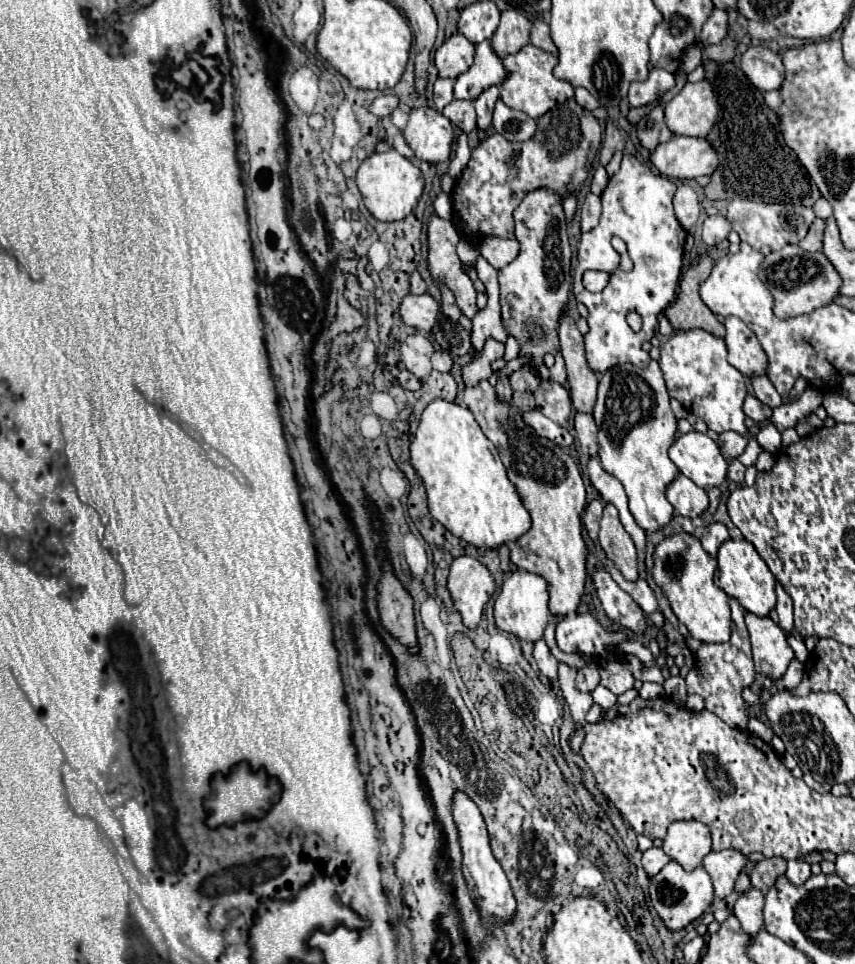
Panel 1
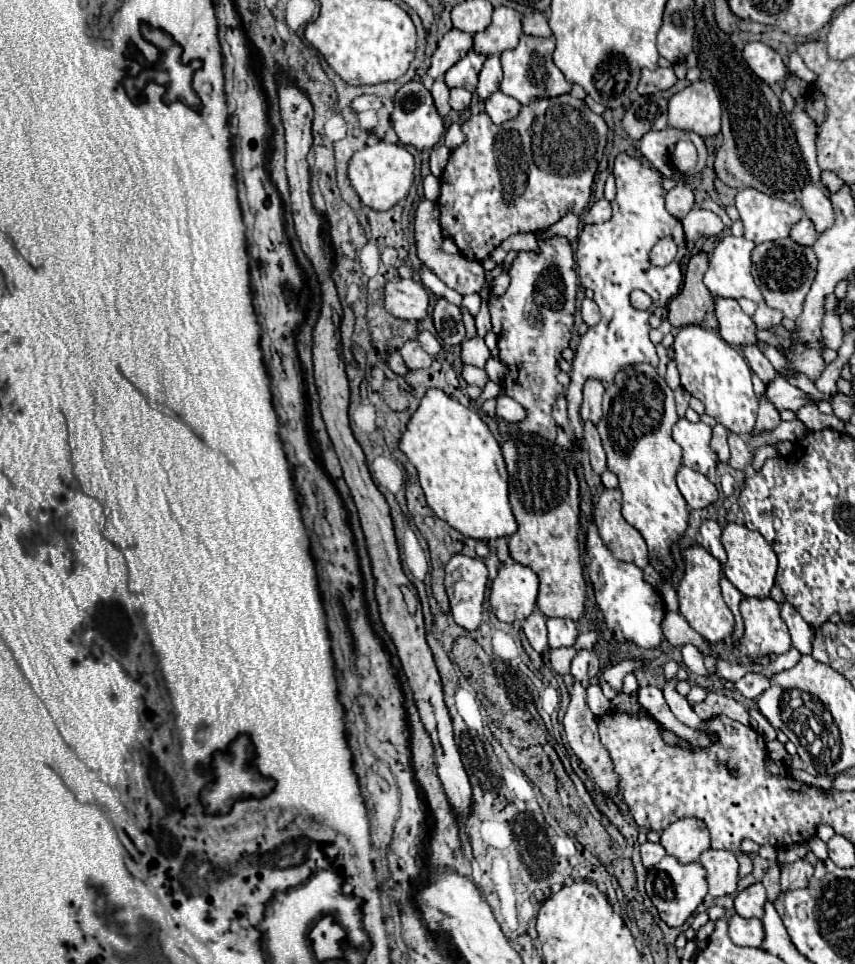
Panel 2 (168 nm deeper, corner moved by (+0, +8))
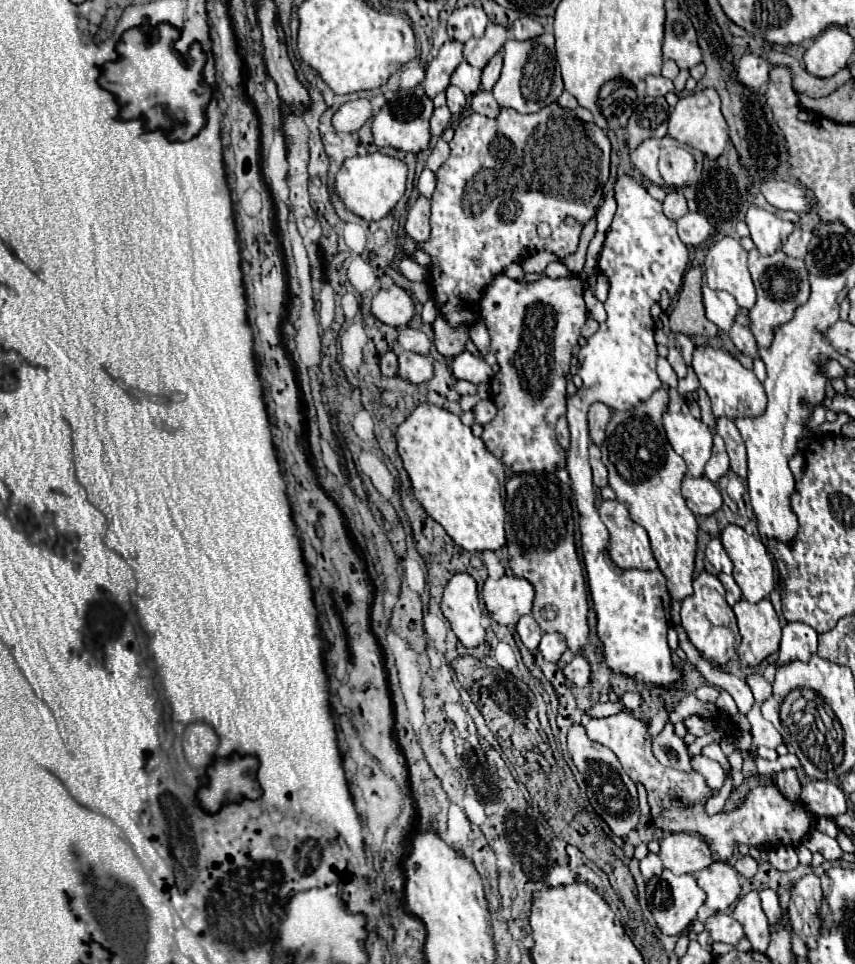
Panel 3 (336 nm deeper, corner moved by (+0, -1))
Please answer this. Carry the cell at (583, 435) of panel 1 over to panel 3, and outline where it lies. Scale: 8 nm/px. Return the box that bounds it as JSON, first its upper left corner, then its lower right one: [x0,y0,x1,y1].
[589,444,607,488]

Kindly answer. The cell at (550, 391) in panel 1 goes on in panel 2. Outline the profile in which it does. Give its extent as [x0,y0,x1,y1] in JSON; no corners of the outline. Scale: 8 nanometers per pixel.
[553,395,569,431]

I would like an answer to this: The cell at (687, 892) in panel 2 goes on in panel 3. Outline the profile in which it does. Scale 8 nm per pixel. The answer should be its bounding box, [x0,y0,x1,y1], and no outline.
[647,870,705,936]

